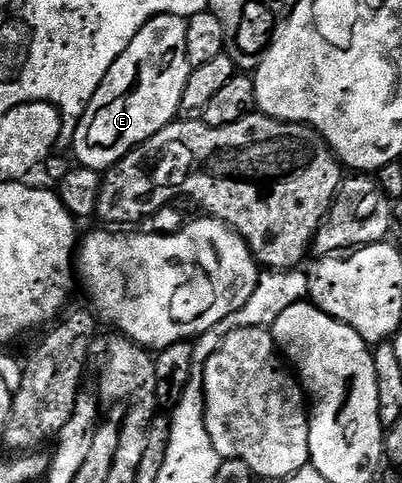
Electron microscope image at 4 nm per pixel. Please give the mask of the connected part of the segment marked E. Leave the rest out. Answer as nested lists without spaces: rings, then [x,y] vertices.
[[[156,16],[151,18],[135,34],[131,46],[119,54],[119,58],[107,70],[99,90],[91,98],[79,126],[71,141],[73,152],[77,155],[76,163],[83,168],[94,168],[104,173],[106,168],[118,164],[132,148],[138,148],[145,140],[150,140],[159,130],[166,128],[179,116],[179,102],[183,98],[183,90],[187,86],[190,74],[187,58],[187,26],[183,16]]]

